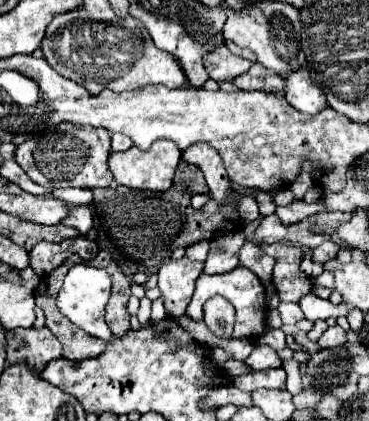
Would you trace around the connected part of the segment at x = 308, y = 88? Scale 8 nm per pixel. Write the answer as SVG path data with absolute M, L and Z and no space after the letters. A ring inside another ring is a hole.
M307 68L285 74L285 98L303 114L317 114L327 106L323 92L313 84Z

